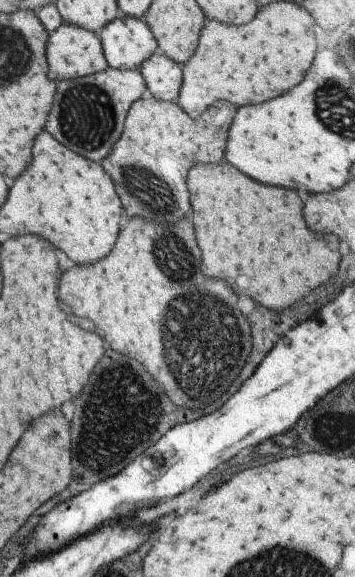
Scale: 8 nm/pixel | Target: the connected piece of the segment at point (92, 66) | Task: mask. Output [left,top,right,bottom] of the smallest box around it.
[47,23,109,83]

